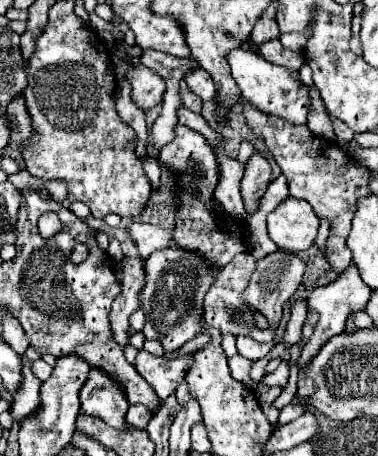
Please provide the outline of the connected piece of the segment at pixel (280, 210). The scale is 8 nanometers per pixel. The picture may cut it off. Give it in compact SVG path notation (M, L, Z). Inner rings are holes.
M286 197L268 215L268 235L284 251L302 251L314 245L318 217L314 209L296 197Z

